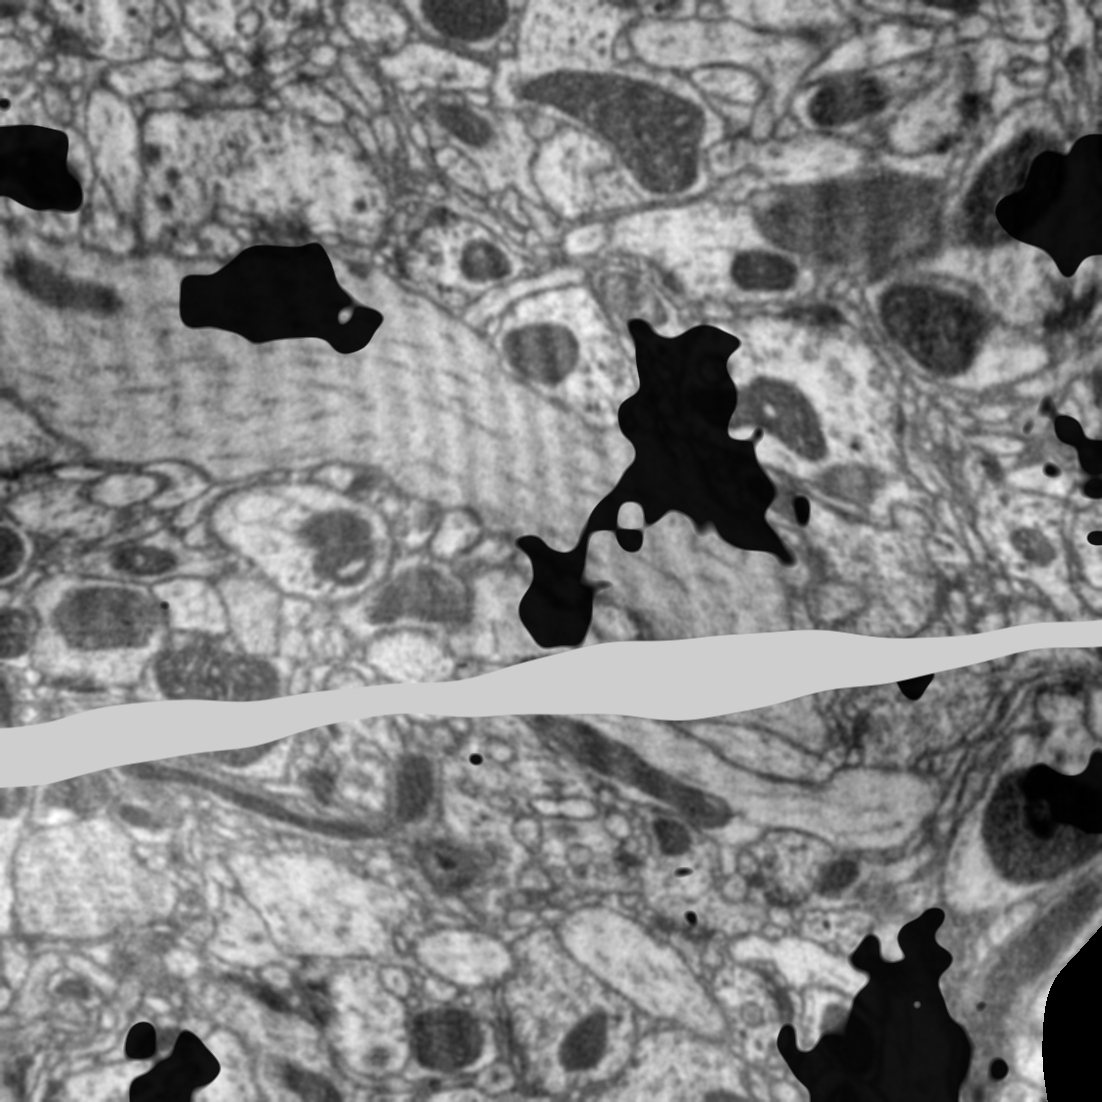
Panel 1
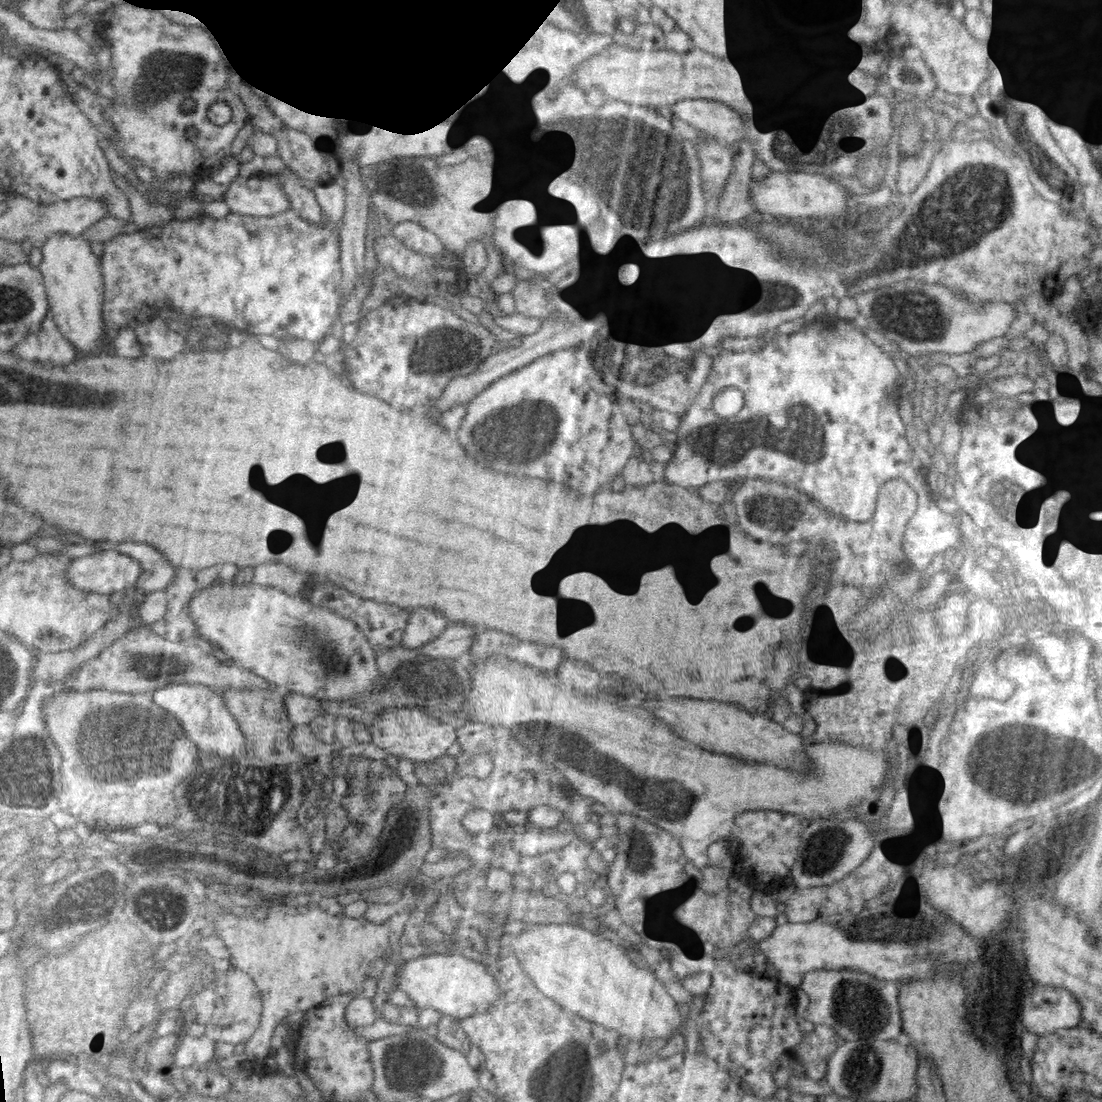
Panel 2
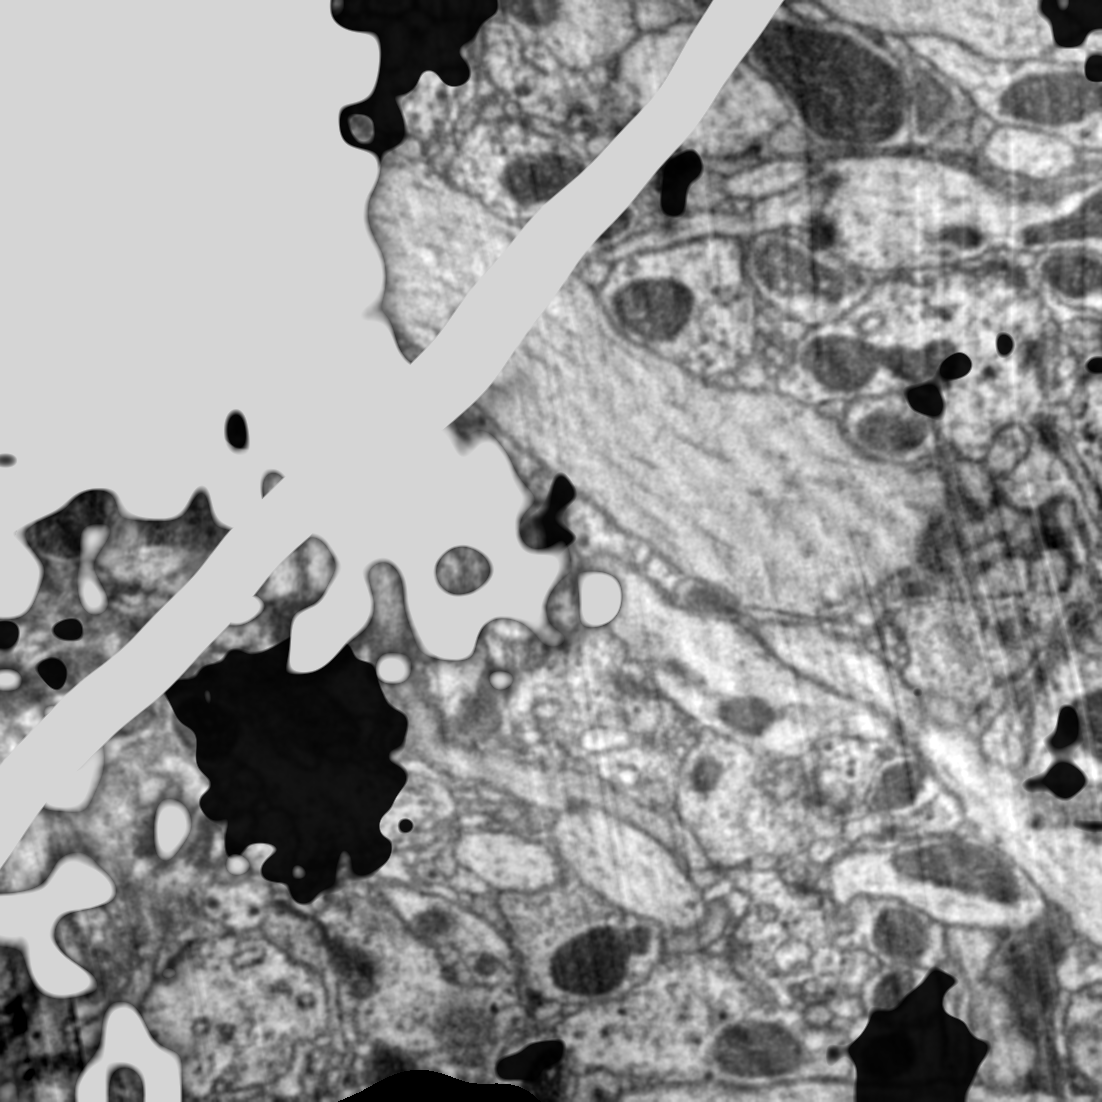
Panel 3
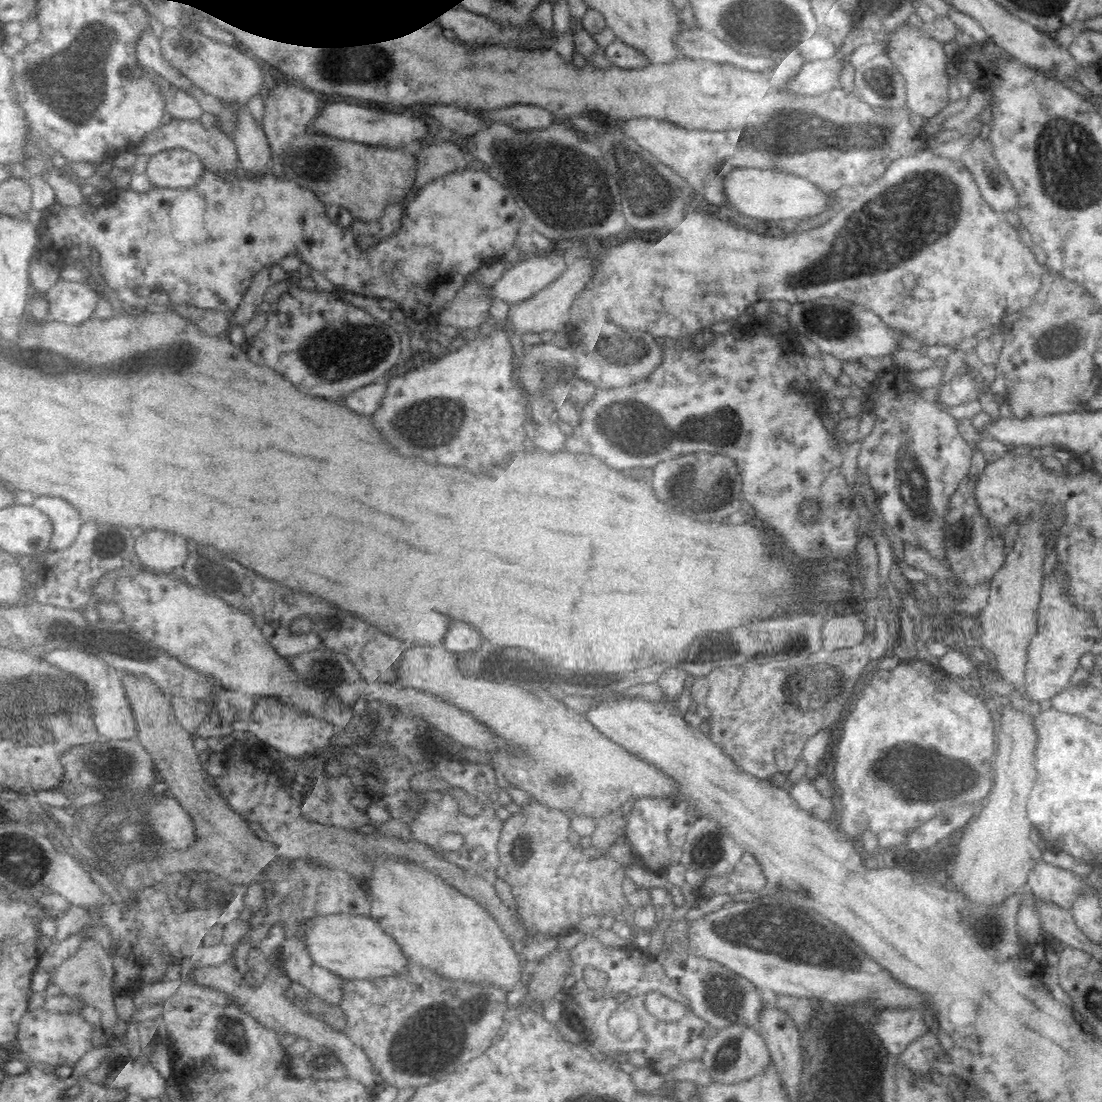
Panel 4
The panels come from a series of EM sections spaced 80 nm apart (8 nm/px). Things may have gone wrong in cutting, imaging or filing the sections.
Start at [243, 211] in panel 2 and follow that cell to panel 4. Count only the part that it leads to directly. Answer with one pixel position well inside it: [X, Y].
[178, 168]

